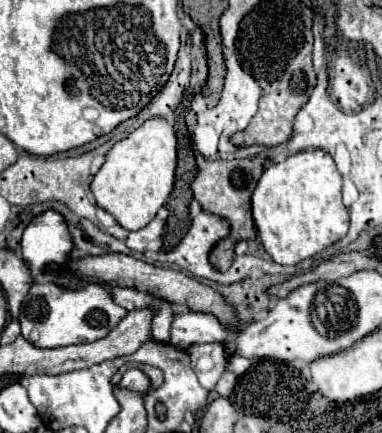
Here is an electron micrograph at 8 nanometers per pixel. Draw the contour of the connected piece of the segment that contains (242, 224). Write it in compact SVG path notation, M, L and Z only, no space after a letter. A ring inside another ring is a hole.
M196 157L198 163L198 173L196 179L192 181L192 193L194 199L200 203L200 207L208 213L220 215L224 219L228 219L230 223L230 241L242 241L242 239L256 239L256 227L254 227L254 219L252 219L252 209L250 209L250 197L252 191L264 171L264 157L254 157L254 159L232 159L232 161L208 161L204 157Z

